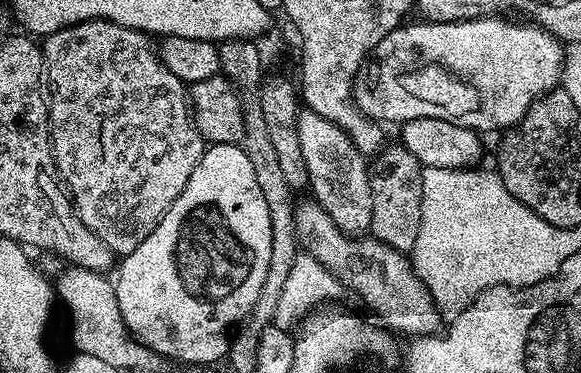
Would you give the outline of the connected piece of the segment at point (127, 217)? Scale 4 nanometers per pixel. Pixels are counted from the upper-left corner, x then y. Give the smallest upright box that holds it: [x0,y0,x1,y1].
[40,19,208,257]

